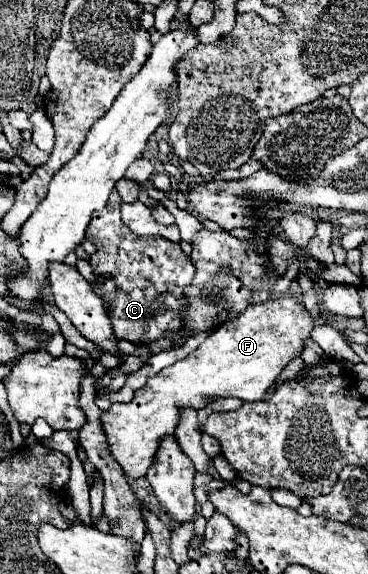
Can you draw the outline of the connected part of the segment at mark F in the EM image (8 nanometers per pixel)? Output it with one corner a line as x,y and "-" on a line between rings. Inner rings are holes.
269,298
261,304
249,304
245,312
241,312
237,318
227,320
221,324
213,334
205,338
205,342
193,350
187,358
175,362
173,366
163,368
157,376
147,378
145,386
135,390
135,396
129,404
113,404
109,410
103,412
103,428
107,434
107,440
111,444
111,452
115,460
121,464
123,470
127,470
133,478
145,476
147,470
155,464
157,450
161,446
161,440
175,432
177,424
181,422
183,408
201,410
215,400
221,398
239,398
243,402
261,402
265,392
273,386
281,370
289,364
289,360
303,350
303,340
311,336
313,318
305,310
305,306
293,298

